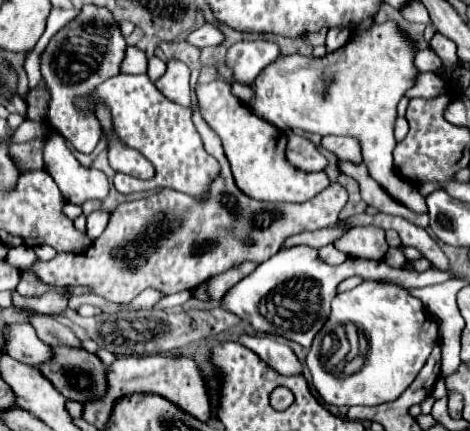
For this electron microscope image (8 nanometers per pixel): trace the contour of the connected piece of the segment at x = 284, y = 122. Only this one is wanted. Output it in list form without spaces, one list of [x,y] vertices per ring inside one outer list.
[[[373,22],[361,30],[339,50],[323,58],[291,54],[269,64],[255,80],[255,98],[249,102],[255,114],[273,122],[281,130],[301,128],[321,136],[353,136],[361,140],[363,160],[371,176],[387,190],[389,196],[415,212],[427,212],[425,198],[417,188],[397,176],[393,168],[393,124],[397,118],[397,102],[409,90],[419,70],[413,64],[417,42],[409,40],[397,22]]]

